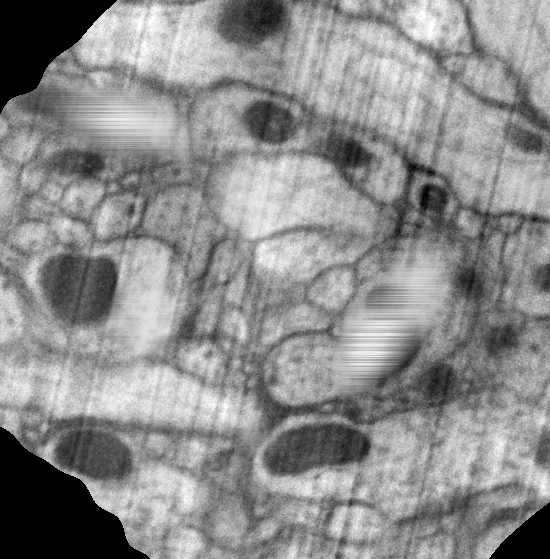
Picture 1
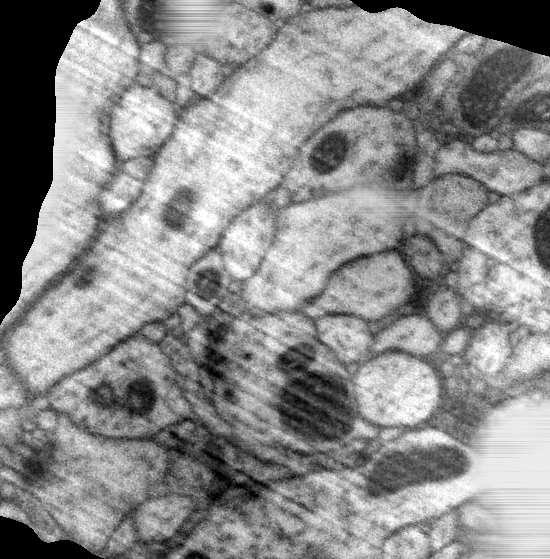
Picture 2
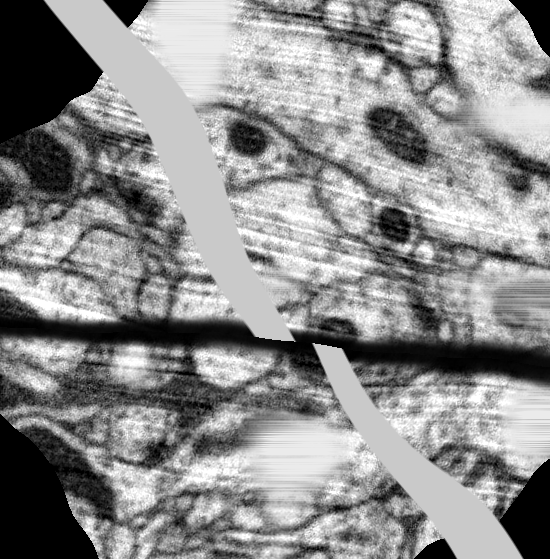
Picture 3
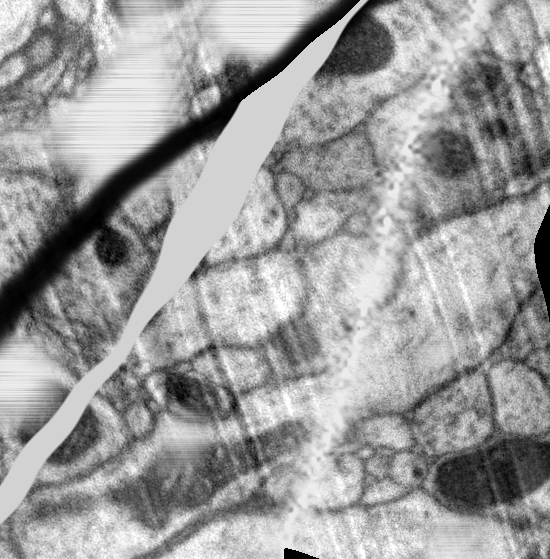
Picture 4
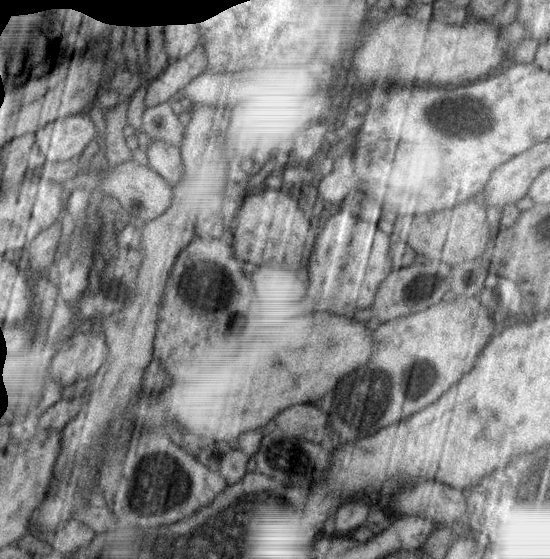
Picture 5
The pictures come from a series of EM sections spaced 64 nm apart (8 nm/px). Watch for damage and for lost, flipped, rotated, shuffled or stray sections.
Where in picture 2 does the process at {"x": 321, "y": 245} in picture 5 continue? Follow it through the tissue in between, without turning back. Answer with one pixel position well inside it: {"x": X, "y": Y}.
{"x": 370, "y": 287}

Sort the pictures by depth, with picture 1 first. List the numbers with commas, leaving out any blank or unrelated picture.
1, 2, 3, 4, 5

